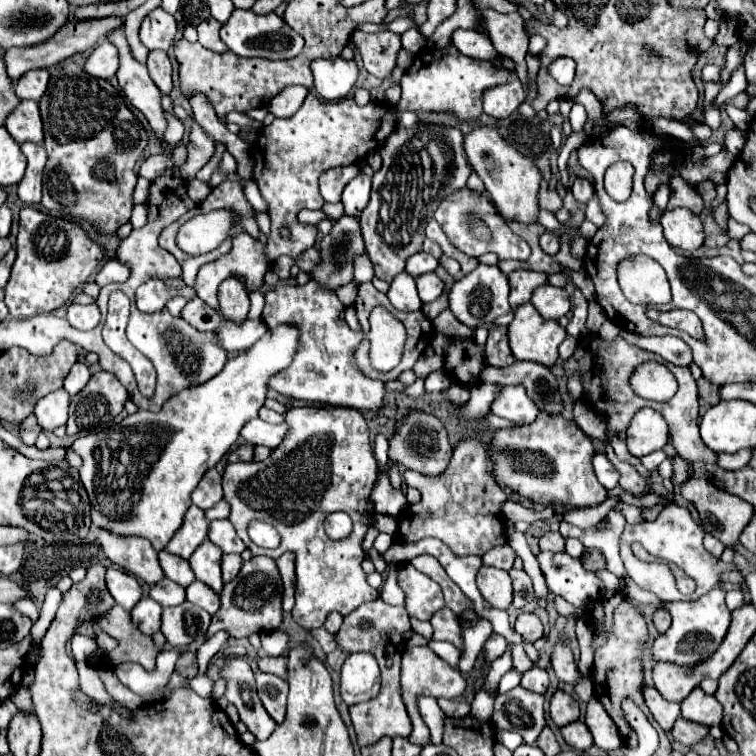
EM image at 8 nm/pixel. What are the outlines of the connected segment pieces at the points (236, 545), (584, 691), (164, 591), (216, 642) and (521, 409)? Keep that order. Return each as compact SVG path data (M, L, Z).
M228 519L210 521L208 539L214 545L218 545L224 553L242 553L246 549L246 545L238 539L238 535L236 535L234 527L228 523Z
M584 677L582 683L576 687L576 693L578 693L578 697L580 697L584 703L588 703L588 701L594 697L594 683L592 683L588 677Z
M166 577L160 579L156 585L152 585L150 597L156 599L162 607L172 607L172 605L178 605L178 603L182 603L186 599L184 589L178 583L174 583L174 581L166 579Z
M218 631L216 635L212 635L212 637L198 649L198 653L196 653L196 659L198 659L198 675L206 671L210 659L212 659L216 653L222 651L222 647L224 647L226 641L228 641L226 631Z
M506 385L498 399L492 403L490 411L512 421L514 425L530 425L538 415L538 407L528 399L522 385Z

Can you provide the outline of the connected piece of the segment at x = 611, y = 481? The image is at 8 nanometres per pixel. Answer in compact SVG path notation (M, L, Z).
M596 453L594 455L594 471L598 475L598 481L610 491L618 485L618 471L614 471L612 463L606 459L606 455Z

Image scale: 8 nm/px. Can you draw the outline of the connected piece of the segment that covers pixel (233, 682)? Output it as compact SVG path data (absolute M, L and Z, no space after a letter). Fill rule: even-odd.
M230 657L220 669L220 677L226 681L224 697L238 709L240 721L246 723L248 731L256 739L264 741L276 729L274 719L268 715L256 693L256 681L252 667L244 657Z

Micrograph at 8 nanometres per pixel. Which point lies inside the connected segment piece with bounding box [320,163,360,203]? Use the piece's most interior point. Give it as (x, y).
(332, 182)

